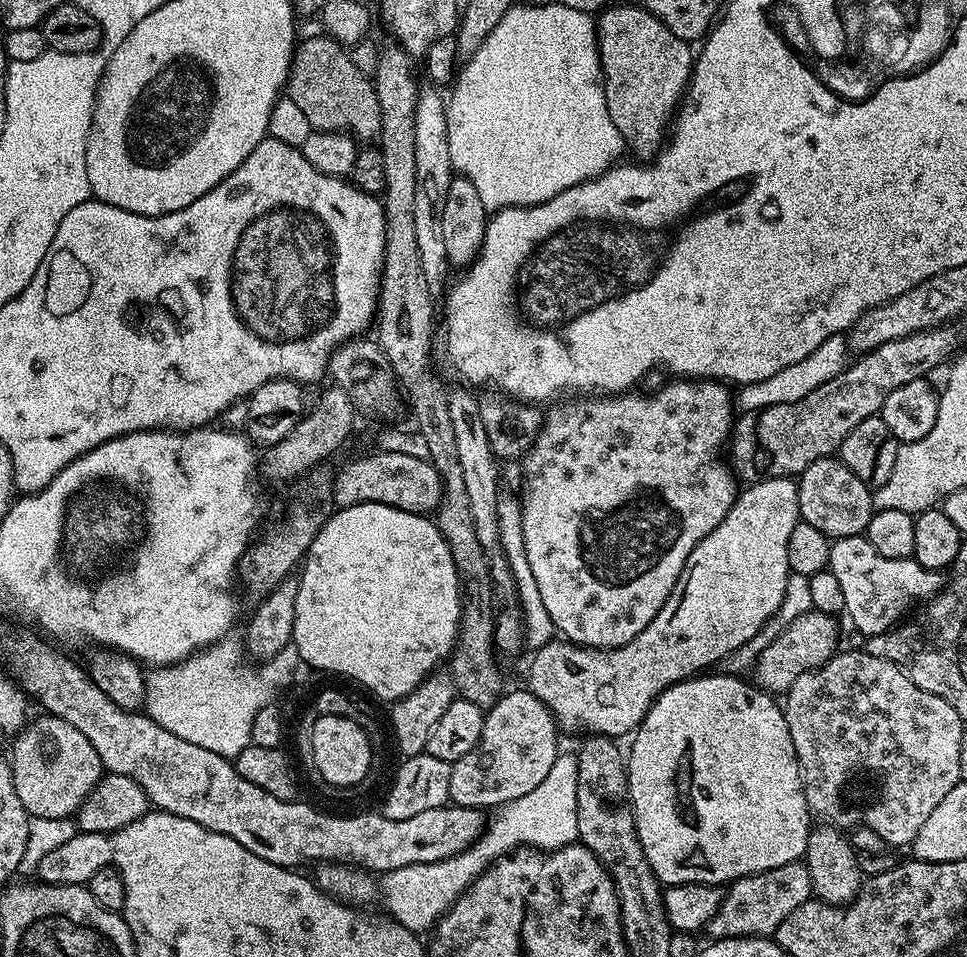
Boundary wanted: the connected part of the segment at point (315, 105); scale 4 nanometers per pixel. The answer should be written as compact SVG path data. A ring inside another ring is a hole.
M319 34L320 36L312 36L309 40L301 39L294 53L294 63L292 71L289 75L286 85L286 96L291 99L295 105L306 114L306 119L312 130L318 132L346 132L349 136L357 141L363 142L371 138L379 137L380 134L380 111L378 110L378 94L376 93L375 83L366 75L362 74L362 70L358 70L358 66L354 66L349 49L345 45L340 44L337 40L331 40L327 34Z

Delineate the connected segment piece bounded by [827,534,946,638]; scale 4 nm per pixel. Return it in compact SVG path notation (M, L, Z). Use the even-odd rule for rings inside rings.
M864 534L835 537L832 540L827 571L832 572L842 585L842 595L846 598L844 612L864 638L877 636L895 628L905 619L904 611L911 604L919 605L931 600L946 584L943 571L923 568L915 558L882 558L882 554L878 554L878 550L870 546L867 535Z

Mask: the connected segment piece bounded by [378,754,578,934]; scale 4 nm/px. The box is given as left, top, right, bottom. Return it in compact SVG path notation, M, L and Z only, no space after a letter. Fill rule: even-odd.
M560 754L550 768L550 772L543 778L534 790L518 798L516 801L510 801L508 804L502 804L491 813L487 821L484 833L479 836L466 851L454 854L442 862L430 862L429 864L411 864L402 866L398 870L390 870L383 873L378 880L378 896L386 907L387 915L393 920L398 921L406 930L417 934L424 934L435 925L436 921L448 911L448 908L455 903L462 893L465 892L473 880L484 873L486 869L495 860L501 860L502 857L510 852L515 852L518 848L534 847L541 850L551 850L561 848L567 844L575 844L578 840L578 814L576 813L576 803L578 802L578 762L575 755Z

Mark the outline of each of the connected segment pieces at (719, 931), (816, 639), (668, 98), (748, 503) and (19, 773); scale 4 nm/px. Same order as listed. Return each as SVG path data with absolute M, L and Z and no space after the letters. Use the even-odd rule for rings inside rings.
M803 862L744 876L727 885L722 906L718 906L718 914L714 914L712 921L706 925L706 932L709 932L709 937L718 940L739 936L771 937L790 913L813 899L813 896L808 865Z
M811 611L799 616L766 650L762 650L759 660L754 665L755 683L769 694L787 693L788 687L802 674L813 672L827 660L831 660L838 651L836 639L840 636L840 628L836 625L836 616L828 616L825 612Z
M639 3L615 4L603 9L596 20L606 110L610 110L614 126L618 126L625 149L633 152L637 161L648 162L664 147L674 113L688 91L694 48Z
M783 476L747 485L737 495L730 514L686 558L686 566L662 610L626 646L621 648L584 648L563 638L553 638L548 644L535 649L532 665L528 668L526 688L541 700L557 725L566 733L595 734L613 738L627 737L646 718L650 706L670 686L703 673L711 664L727 661L728 655L736 652L754 634L766 626L766 622L782 606L789 578L786 546L794 526L801 523L798 506L798 490L795 479Z
M40 714L37 720L29 719L12 744L12 777L14 790L22 798L22 806L29 817L66 819L75 817L84 799L105 775L104 763L98 758L98 750L75 726L70 726L57 716Z

